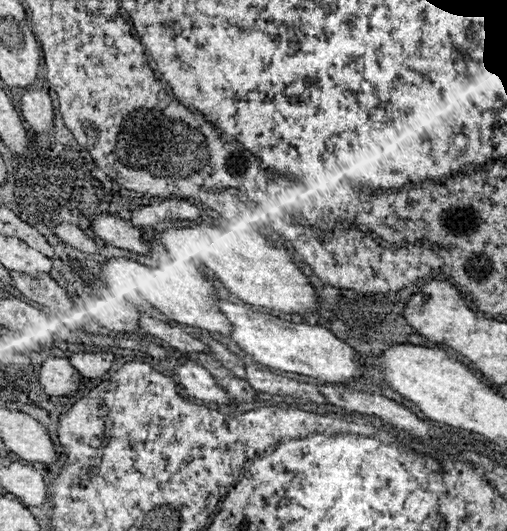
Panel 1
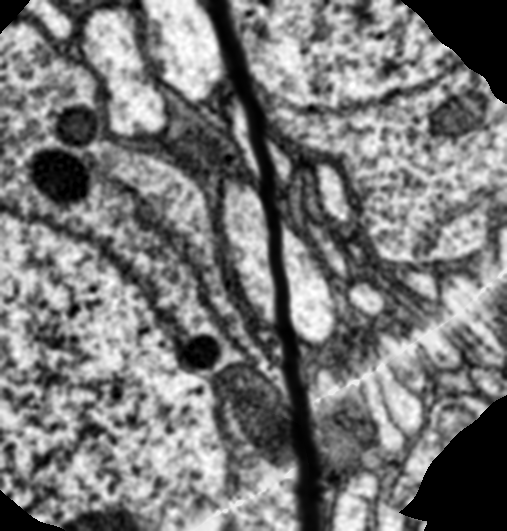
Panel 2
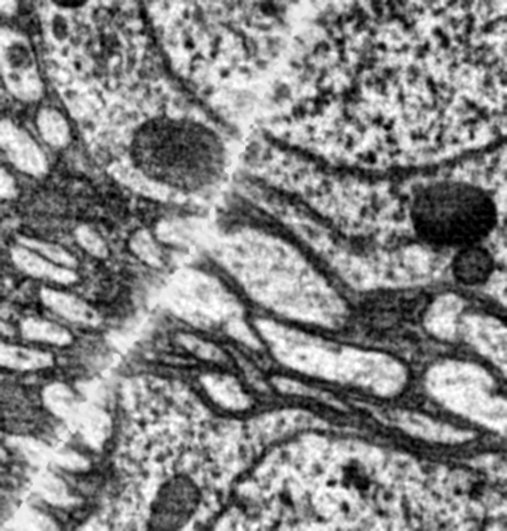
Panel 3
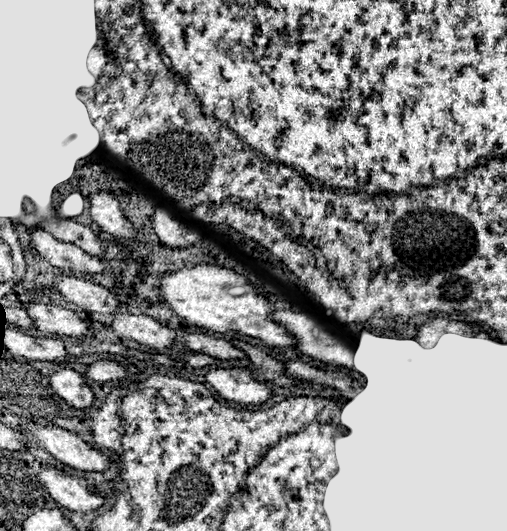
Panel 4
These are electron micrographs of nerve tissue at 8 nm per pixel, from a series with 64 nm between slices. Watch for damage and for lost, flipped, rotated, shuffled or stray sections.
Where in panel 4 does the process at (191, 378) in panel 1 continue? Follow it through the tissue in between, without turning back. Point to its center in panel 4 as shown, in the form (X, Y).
(237, 385)

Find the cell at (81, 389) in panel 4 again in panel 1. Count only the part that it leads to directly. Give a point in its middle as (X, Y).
(56, 377)

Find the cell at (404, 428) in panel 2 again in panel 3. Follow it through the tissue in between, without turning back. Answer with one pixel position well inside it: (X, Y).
(25, 261)

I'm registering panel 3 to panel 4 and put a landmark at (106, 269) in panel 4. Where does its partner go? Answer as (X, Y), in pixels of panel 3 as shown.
(95, 286)

